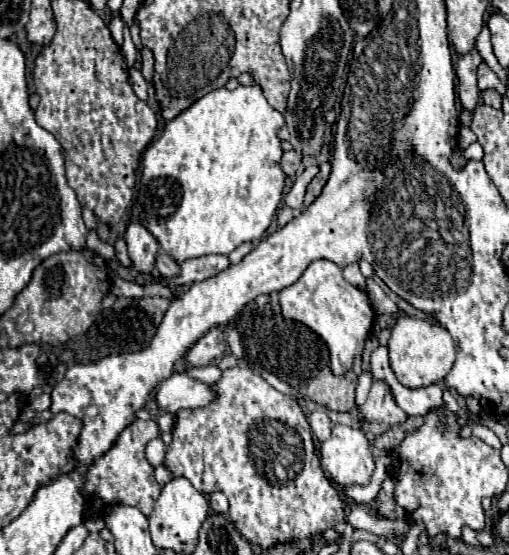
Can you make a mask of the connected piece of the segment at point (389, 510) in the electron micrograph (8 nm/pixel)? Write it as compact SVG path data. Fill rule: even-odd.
M386 479L384 485L382 485L382 491L378 493L380 515L384 515L388 519L404 519L406 517L406 511L396 503L394 489L396 489L396 481L394 479Z

